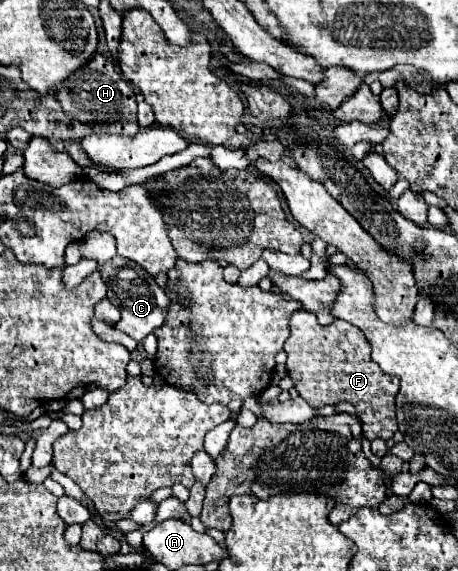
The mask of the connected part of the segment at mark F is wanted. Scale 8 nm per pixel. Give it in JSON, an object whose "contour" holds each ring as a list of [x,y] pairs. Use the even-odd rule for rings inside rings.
{"contour":[[[297,310],[291,316],[291,336],[285,342],[287,374],[293,380],[299,396],[315,408],[349,402],[355,406],[363,422],[363,436],[367,440],[389,440],[397,432],[395,396],[399,392],[399,378],[385,374],[371,360],[371,346],[359,328],[345,320],[335,320],[331,326],[321,326],[317,316],[307,310]]]}

